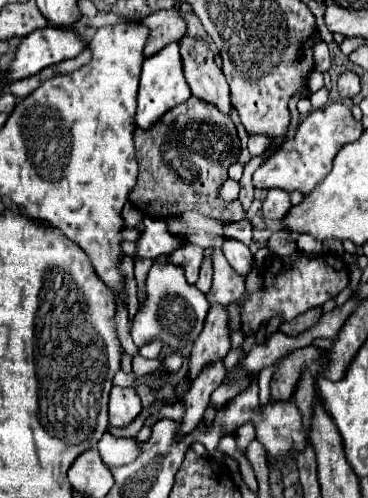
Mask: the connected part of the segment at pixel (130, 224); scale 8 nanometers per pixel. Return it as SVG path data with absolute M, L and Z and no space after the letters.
M127 202L122 210L122 218L128 228L133 228L142 221L143 214L132 203Z

